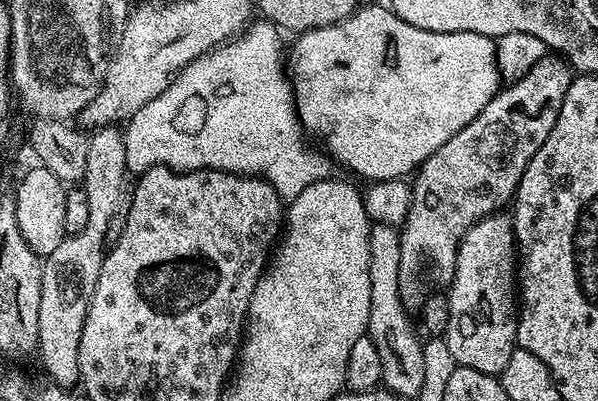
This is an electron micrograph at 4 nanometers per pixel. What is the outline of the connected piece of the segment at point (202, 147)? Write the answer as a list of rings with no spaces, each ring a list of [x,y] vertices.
[[[255,20],[242,34],[190,62],[157,100],[149,100],[126,123],[128,171],[138,176],[154,166],[167,166],[180,172],[224,170],[230,174],[258,176],[267,179],[284,200],[296,198],[309,184],[332,177],[332,159],[322,149],[307,147],[308,139],[295,110],[295,92],[285,69],[285,42],[283,46],[279,37],[274,22]]]

